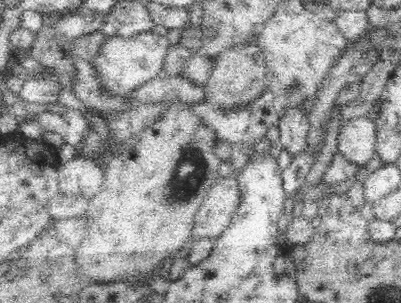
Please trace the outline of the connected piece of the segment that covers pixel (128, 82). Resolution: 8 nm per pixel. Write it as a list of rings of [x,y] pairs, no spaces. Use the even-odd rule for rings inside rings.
[[[152,31],[128,37],[108,36],[102,40],[98,55],[92,64],[97,69],[102,84],[111,93],[127,93],[163,73],[170,45],[167,37]]]

